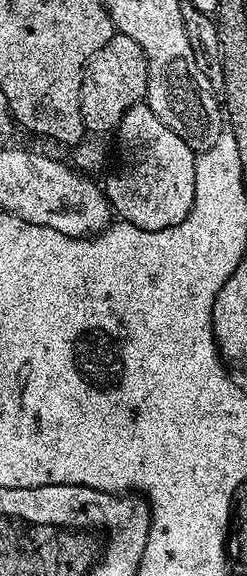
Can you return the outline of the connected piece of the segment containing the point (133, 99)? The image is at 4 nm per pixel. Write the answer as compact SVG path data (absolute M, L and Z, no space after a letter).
M113 34L111 41L99 49L85 66L81 90L81 112L86 128L93 131L116 132L127 109L145 99L147 89L147 57L135 41L126 35Z

